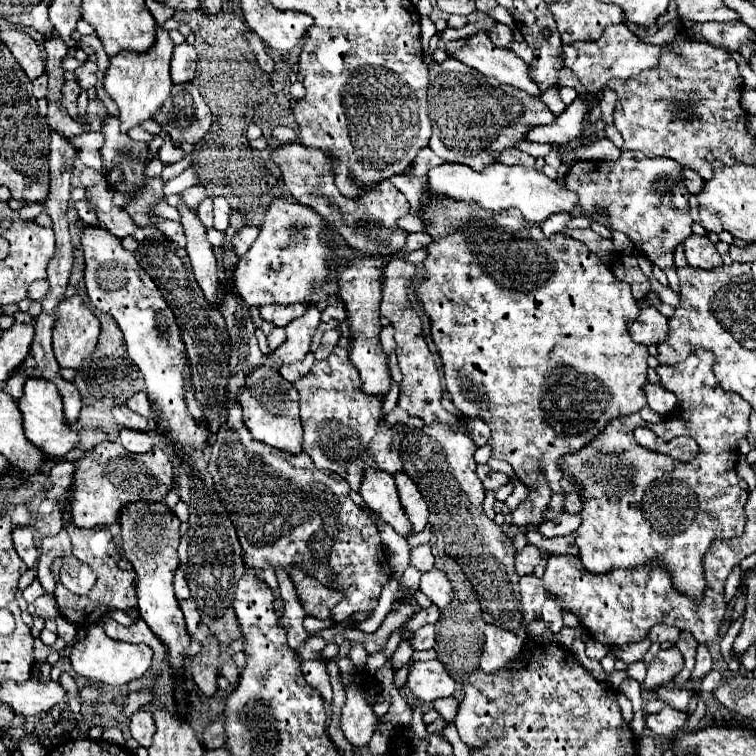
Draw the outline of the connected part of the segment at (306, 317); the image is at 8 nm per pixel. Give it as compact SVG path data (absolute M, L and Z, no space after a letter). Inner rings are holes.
M309 302L305 314L299 316L297 320L293 320L285 328L287 342L283 346L279 346L273 354L269 354L269 358L275 362L281 362L281 364L291 364L291 362L301 360L309 352L311 334L315 332L319 322L321 322L321 310L313 302Z

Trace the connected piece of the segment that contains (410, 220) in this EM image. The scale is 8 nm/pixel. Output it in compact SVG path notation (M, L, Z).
M407 214L407 216L399 218L399 220L397 220L397 226L399 226L401 230L405 230L407 234L411 234L411 232L423 232L421 220L419 220L417 216L413 216L413 214Z

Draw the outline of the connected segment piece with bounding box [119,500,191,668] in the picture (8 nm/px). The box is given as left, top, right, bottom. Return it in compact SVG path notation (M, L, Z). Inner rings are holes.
M129 502L119 512L119 526L121 526L121 544L119 552L127 558L137 574L135 580L135 594L137 594L137 608L141 618L149 624L155 636L167 646L169 662L173 668L181 668L185 662L185 650L189 648L189 634L185 628L185 620L179 608L179 602L173 592L173 574L179 568L179 518L173 510L167 508L165 502Z

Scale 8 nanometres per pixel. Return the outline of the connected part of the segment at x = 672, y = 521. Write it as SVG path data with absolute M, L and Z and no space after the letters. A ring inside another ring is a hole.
M695 348L683 362L677 362L677 364L673 364L673 366L669 366L669 364L667 364L667 366L657 366L657 374L659 374L659 384L661 384L663 388L671 390L671 392L677 396L677 406L675 406L675 410L669 412L669 414L665 414L661 424L643 422L639 414L619 416L619 418L615 418L613 422L609 422L609 424L605 426L605 430L603 430L597 438L593 438L585 448L577 450L575 454L565 454L565 458L561 458L557 464L559 464L561 472L563 472L569 480L573 480L573 484L579 486L579 496L581 496L581 500L583 500L583 508L581 508L581 512L579 512L579 514L581 514L581 526L573 532L573 538L575 538L575 546L579 548L579 558L581 558L583 566L585 566L589 572L593 572L593 574L605 574L605 572L609 572L609 570L613 570L613 568L635 568L635 566L639 566L639 564L659 564L659 566L667 566L667 568L669 568L669 572L671 572L671 576L673 576L673 582L675 582L675 586L677 586L677 590L679 590L681 594L687 594L687 596L691 596L691 598L701 598L701 594L703 594L703 590L705 590L703 556L705 556L705 552L709 550L709 544L711 544L715 538L735 538L735 536L743 534L743 526L745 526L745 502L747 502L747 496L749 496L749 494L739 486L739 476L737 476L737 472L735 472L735 458L737 458L737 454L739 454L739 450L737 450L737 440L739 440L739 438L745 438L747 432L749 432L749 412L751 412L751 406L749 406L749 402L745 402L739 394L727 392L727 390L721 388L719 380L717 380L715 374L713 374L713 356L711 356L709 350L705 350L705 348ZM637 426L649 426L653 432L657 432L659 438L663 438L663 440L667 440L667 442L673 440L673 438L677 438L677 436L691 436L691 438L699 444L699 454L697 454L691 462L679 462L679 460L673 460L673 458L669 458L669 456L665 456L665 454L651 452L651 450L647 450L647 448L643 448L643 446L639 446L639 444L635 442L635 438L633 438L633 428L637 428Z

